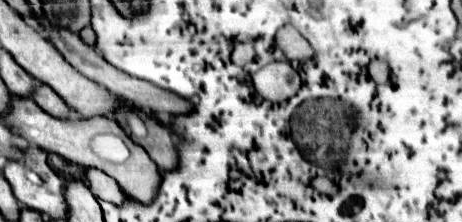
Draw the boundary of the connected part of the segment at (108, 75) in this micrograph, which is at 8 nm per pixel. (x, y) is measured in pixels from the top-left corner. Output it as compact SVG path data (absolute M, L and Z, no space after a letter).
M41 22L41 26L45 28L47 32L47 40L57 48L57 52L61 52L61 56L71 64L75 66L75 70L79 70L83 76L89 76L93 82L105 86L107 90L111 90L113 94L121 96L121 98L127 98L131 104L135 106L141 106L141 108L147 108L147 110L153 110L153 112L167 112L167 114L185 114L191 110L191 102L179 98L177 94L173 92L167 92L167 90L161 90L149 82L143 82L143 80L137 80L133 76L127 76L125 72L117 70L115 66L111 66L101 54L95 52L93 46L89 46L87 42L83 42L83 38L67 28L61 28L61 26L53 26L49 22Z

